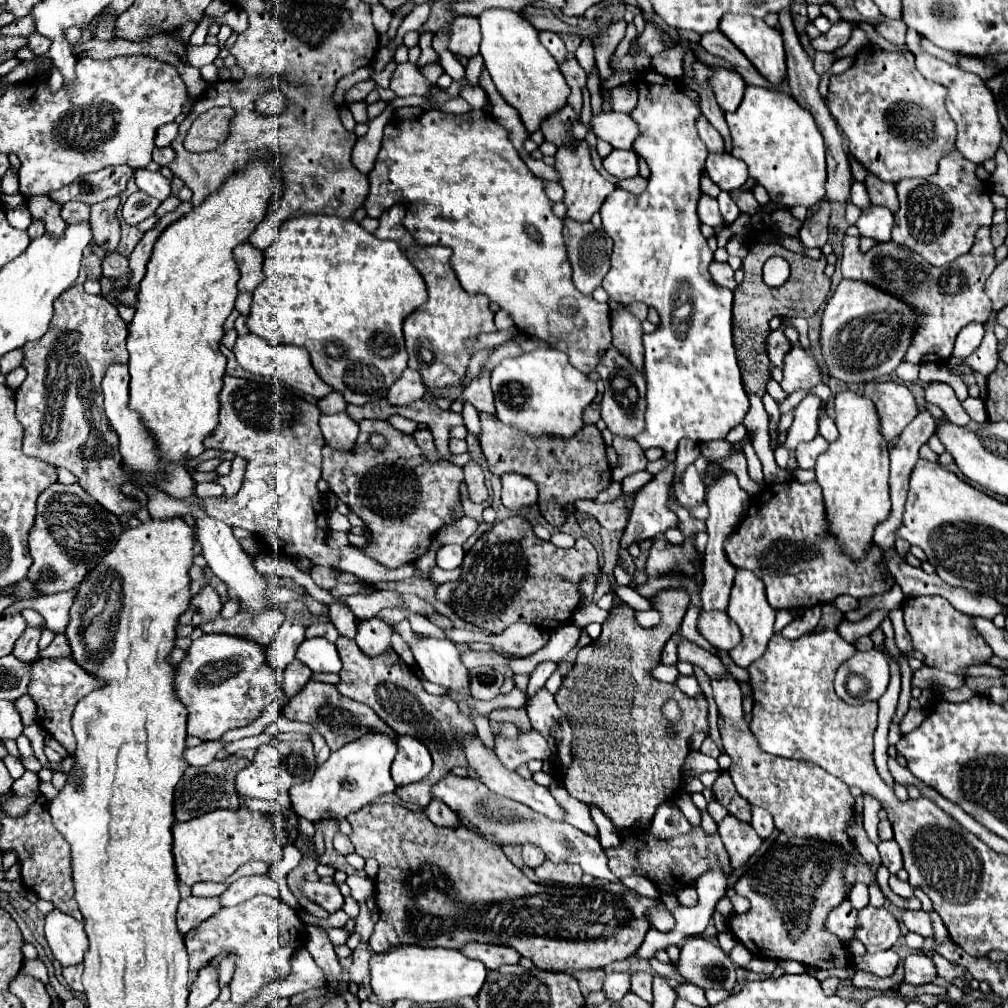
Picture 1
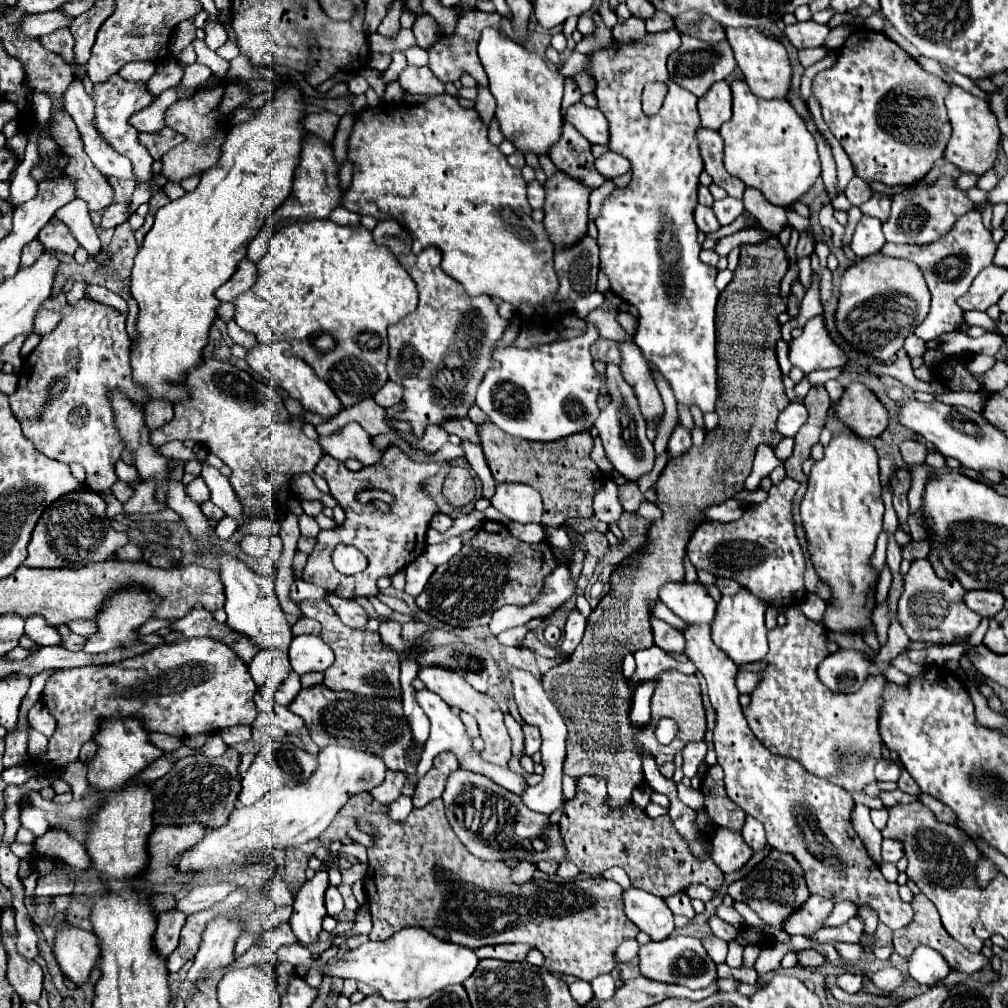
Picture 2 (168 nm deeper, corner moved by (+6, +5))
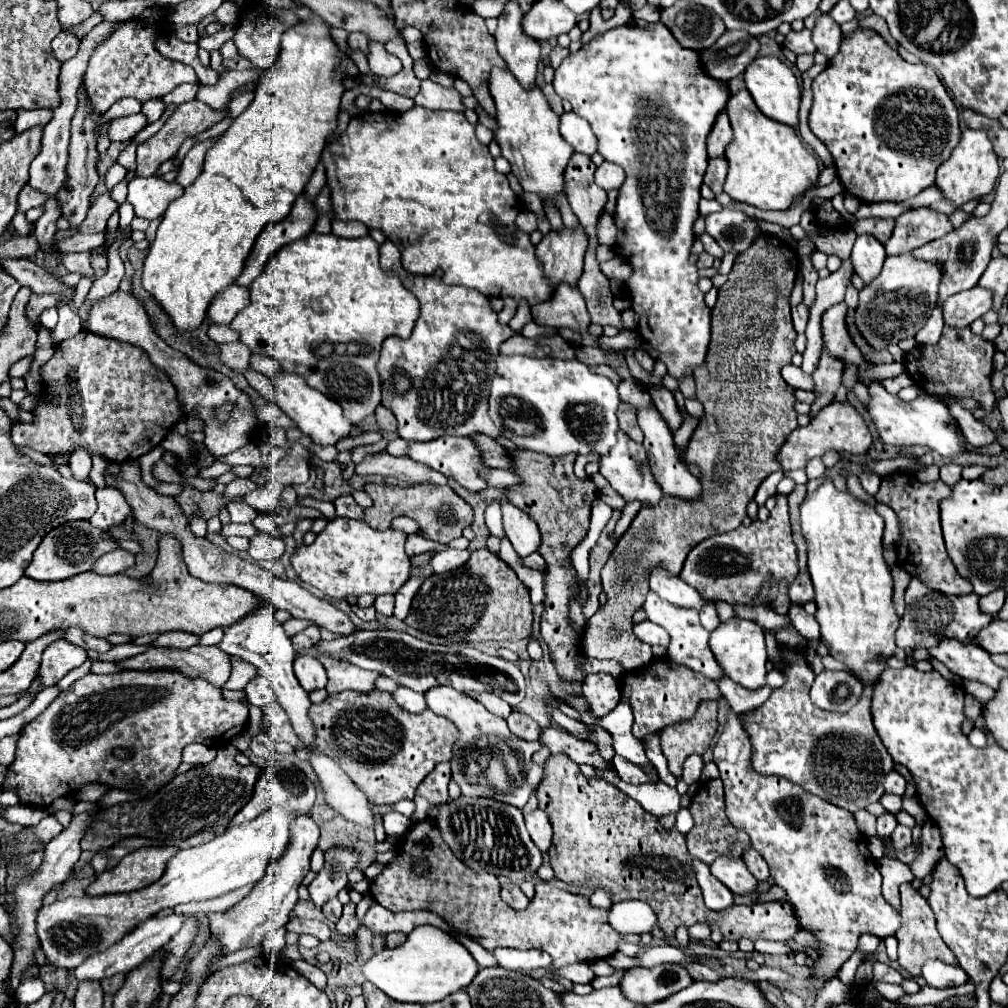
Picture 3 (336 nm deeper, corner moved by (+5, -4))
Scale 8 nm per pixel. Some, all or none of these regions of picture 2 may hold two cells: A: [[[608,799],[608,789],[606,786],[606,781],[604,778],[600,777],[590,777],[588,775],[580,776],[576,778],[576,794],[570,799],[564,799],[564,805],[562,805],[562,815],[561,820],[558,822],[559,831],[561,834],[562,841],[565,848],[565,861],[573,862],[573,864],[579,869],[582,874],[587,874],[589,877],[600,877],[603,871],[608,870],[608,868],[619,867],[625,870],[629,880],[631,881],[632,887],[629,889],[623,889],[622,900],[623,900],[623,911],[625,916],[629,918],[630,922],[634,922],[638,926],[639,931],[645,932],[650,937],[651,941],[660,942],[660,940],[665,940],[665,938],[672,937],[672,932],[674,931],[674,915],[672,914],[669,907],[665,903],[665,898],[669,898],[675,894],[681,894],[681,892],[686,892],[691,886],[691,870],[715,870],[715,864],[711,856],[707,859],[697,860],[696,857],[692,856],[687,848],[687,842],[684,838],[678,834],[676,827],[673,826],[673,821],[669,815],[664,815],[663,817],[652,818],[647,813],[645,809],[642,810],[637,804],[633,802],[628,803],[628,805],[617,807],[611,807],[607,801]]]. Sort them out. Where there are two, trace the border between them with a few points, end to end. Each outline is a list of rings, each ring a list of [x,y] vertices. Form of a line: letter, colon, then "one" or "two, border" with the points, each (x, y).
A: two, border (632, 887), (639, 887), (664, 899)

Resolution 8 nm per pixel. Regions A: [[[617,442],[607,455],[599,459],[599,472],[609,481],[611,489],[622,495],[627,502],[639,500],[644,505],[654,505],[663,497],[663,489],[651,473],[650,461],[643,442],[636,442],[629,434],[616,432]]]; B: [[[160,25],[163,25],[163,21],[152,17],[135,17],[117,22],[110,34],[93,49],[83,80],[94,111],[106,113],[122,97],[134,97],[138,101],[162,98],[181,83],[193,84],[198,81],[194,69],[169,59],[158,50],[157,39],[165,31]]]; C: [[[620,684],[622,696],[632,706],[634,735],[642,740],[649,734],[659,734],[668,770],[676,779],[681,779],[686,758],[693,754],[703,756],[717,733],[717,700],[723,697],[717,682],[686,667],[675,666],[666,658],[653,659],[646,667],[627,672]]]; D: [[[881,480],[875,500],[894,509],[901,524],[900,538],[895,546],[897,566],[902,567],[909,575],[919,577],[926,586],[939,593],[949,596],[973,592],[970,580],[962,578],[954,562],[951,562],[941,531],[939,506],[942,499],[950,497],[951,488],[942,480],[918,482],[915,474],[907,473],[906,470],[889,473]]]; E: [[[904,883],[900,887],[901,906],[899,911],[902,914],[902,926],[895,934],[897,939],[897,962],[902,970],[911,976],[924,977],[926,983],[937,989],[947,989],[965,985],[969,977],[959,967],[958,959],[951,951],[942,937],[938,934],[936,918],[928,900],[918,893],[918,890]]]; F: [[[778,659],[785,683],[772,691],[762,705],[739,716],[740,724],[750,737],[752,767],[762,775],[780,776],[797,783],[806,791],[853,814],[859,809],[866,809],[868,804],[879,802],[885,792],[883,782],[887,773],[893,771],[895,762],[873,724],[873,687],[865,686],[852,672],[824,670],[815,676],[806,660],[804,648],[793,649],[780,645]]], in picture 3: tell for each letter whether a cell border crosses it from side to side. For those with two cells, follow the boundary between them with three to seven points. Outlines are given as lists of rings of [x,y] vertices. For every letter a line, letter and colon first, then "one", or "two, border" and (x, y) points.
A: one
B: one
C: two, border (716, 700), (703, 700), (689, 718), (670, 723), (659, 733)
D: one
E: two, border (958, 966), (947, 964), (937, 958), (928, 958), (922, 964), (921, 974)
F: two, border (815, 676), (808, 696), (815, 704), (828, 710), (848, 710), (858, 700), (864, 685)

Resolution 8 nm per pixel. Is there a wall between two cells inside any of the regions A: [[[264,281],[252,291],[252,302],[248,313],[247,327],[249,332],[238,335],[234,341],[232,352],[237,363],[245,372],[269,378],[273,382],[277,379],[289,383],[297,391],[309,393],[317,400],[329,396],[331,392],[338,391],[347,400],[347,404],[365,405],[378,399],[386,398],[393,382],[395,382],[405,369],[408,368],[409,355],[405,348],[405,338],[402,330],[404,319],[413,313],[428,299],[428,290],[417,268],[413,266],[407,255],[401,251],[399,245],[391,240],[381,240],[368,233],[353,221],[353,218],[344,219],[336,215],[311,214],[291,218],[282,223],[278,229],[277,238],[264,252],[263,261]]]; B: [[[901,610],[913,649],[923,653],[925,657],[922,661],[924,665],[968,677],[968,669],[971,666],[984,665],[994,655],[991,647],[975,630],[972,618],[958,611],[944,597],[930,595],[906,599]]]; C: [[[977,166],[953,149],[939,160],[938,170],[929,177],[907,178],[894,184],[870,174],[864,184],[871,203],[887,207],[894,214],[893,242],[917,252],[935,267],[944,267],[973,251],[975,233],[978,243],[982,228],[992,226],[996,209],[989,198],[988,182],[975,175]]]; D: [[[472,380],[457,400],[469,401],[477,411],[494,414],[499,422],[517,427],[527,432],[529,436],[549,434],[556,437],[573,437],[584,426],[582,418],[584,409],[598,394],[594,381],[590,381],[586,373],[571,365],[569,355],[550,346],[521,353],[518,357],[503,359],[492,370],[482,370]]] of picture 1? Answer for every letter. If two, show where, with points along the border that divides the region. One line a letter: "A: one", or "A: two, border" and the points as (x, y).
A: two, border (249, 332), (272, 344), (289, 343), (302, 346), (308, 353), (314, 370), (334, 389)
B: one
C: two, border (896, 184), (895, 191), (899, 205), (894, 213)
D: two, border (489, 371), (489, 383), (494, 400), (495, 414)

